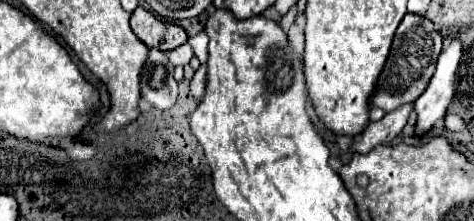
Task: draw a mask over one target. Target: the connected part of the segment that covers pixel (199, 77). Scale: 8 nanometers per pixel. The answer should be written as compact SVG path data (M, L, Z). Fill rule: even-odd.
M200 65L200 69L194 73L194 79L190 81L190 93L196 97L196 99L202 99L204 93L206 93L206 69L208 65Z

